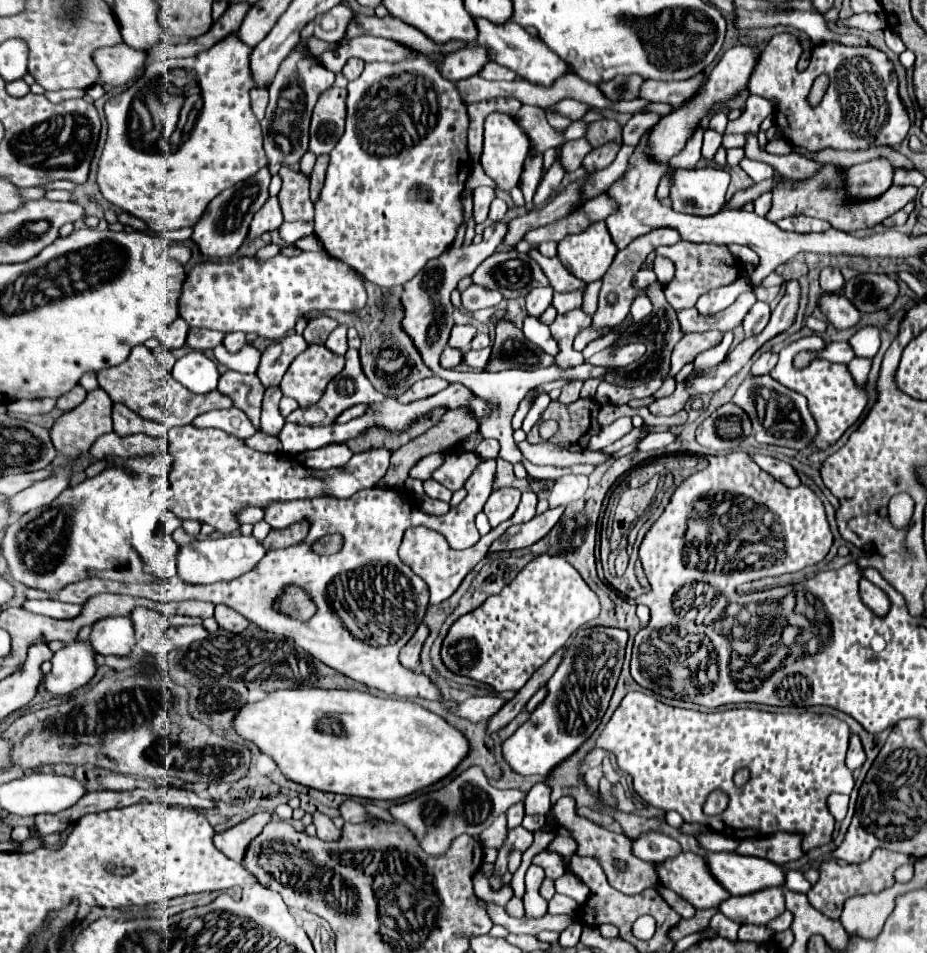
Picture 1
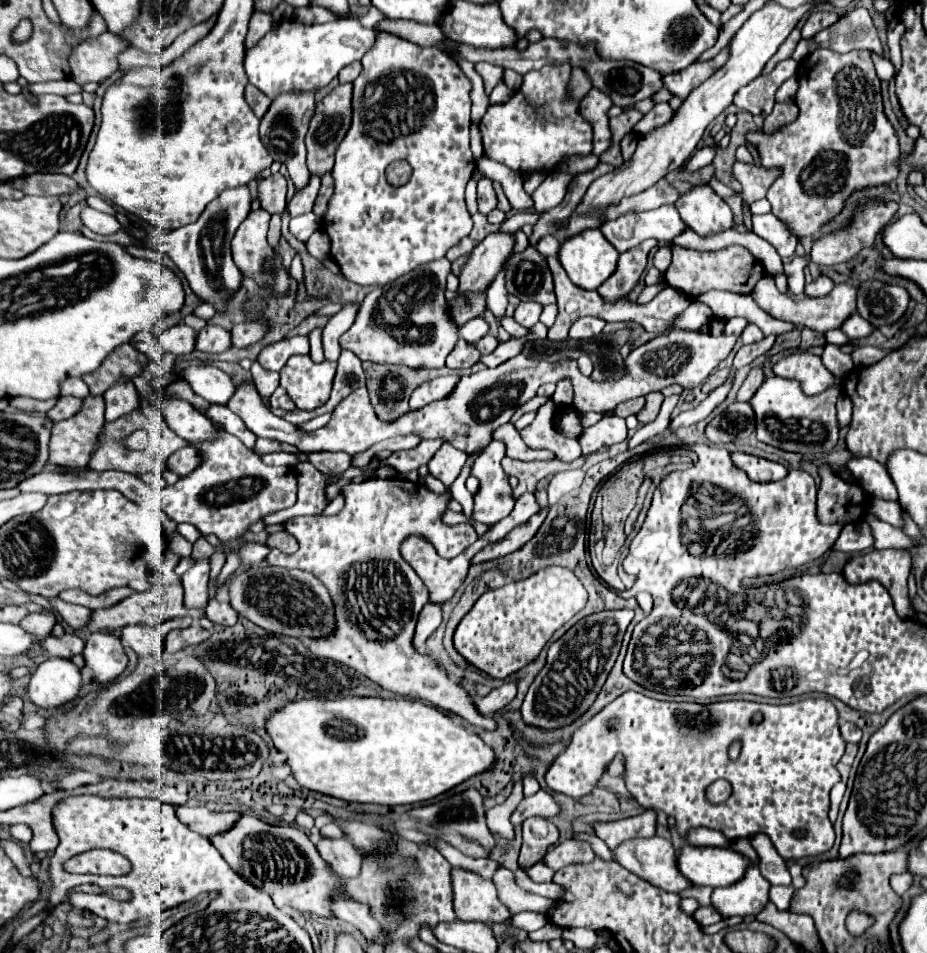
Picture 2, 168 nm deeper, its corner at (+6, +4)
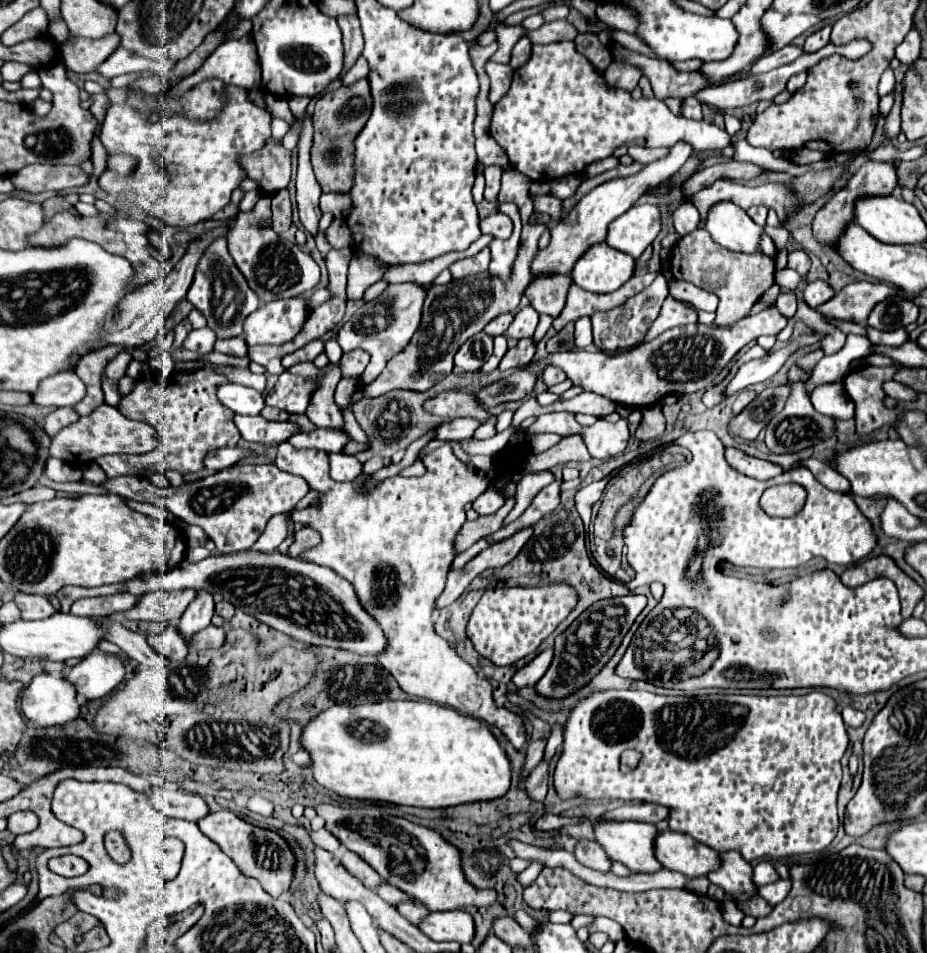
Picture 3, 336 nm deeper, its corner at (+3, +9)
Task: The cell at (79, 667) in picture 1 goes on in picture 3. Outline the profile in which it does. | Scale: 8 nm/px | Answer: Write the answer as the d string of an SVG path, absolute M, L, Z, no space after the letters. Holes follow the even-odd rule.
M39 673L21 697L23 715L37 727L63 725L79 715L77 691L61 675Z

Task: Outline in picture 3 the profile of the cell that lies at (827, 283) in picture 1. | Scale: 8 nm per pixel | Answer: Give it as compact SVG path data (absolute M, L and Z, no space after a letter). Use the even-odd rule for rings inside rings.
M817 279L817 281L807 283L807 287L805 287L805 295L803 295L803 297L805 297L805 303L807 303L809 307L817 307L817 305L829 301L833 295L835 295L833 287L831 287L827 281Z

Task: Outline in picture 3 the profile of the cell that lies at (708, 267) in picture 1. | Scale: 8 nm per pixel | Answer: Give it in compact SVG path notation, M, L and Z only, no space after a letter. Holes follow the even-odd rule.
M695 229L693 233L681 237L671 251L671 273L675 279L689 281L701 289L713 291L721 301L715 311L713 325L727 327L749 315L755 301L775 283L775 261L761 251L741 253L719 247L705 229Z

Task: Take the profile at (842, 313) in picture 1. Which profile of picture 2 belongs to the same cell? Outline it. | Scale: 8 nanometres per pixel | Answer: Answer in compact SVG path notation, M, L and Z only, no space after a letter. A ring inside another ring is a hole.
M856 314L844 322L842 332L848 334L852 340L860 340L860 338L868 338L874 332L874 326L868 324L860 314Z

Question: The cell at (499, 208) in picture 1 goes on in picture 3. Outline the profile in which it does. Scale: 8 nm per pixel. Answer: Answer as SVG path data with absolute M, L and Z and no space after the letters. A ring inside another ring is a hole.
M495 211L487 219L481 221L481 231L483 233L491 233L497 239L507 239L511 235L511 231L513 231L513 223L505 213Z

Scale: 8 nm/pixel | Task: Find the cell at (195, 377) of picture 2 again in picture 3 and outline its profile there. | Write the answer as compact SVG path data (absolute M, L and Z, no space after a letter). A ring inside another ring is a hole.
M223 383L217 387L217 399L239 415L259 415L265 407L265 401L259 391L243 387L237 383Z

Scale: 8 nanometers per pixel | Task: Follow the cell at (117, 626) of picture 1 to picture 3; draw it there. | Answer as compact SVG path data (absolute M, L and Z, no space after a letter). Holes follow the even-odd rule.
M99 649L91 651L83 661L79 661L67 675L75 685L77 693L85 699L101 699L109 695L125 677L125 665L121 657L103 653Z

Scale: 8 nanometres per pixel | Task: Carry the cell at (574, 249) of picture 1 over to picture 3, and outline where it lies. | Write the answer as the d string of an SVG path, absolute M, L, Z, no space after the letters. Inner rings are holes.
M605 241L591 245L573 267L573 281L593 293L611 293L625 283L635 269L635 259L611 249Z

